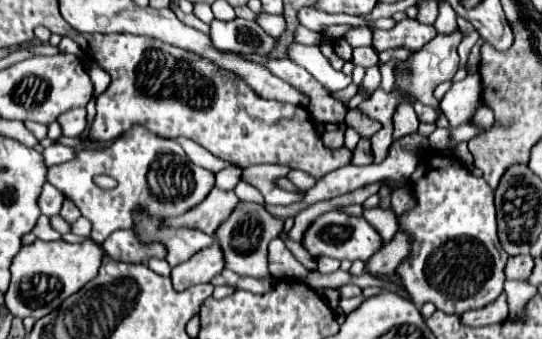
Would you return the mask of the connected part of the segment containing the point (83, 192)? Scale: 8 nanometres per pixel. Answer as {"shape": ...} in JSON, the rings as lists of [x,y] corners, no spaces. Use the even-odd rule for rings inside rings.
{"shape":[[[134,127],[126,135],[122,135],[112,147],[106,147],[102,153],[100,151],[80,151],[72,161],[60,163],[48,169],[48,183],[52,183],[60,193],[64,193],[68,199],[76,203],[76,207],[86,215],[92,223],[92,237],[94,241],[104,241],[112,231],[118,229],[130,229],[134,227],[134,213],[142,213],[146,217],[174,217],[190,211],[198,203],[206,199],[210,189],[214,187],[214,173],[208,169],[202,169],[190,161],[186,161],[184,151],[168,139],[162,139],[142,127]],[[96,175],[108,175],[118,181],[114,189],[100,189],[94,183]]]}

